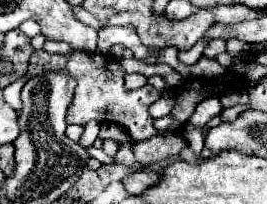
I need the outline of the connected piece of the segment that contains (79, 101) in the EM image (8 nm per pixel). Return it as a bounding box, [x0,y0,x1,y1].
[27,51,161,141]

